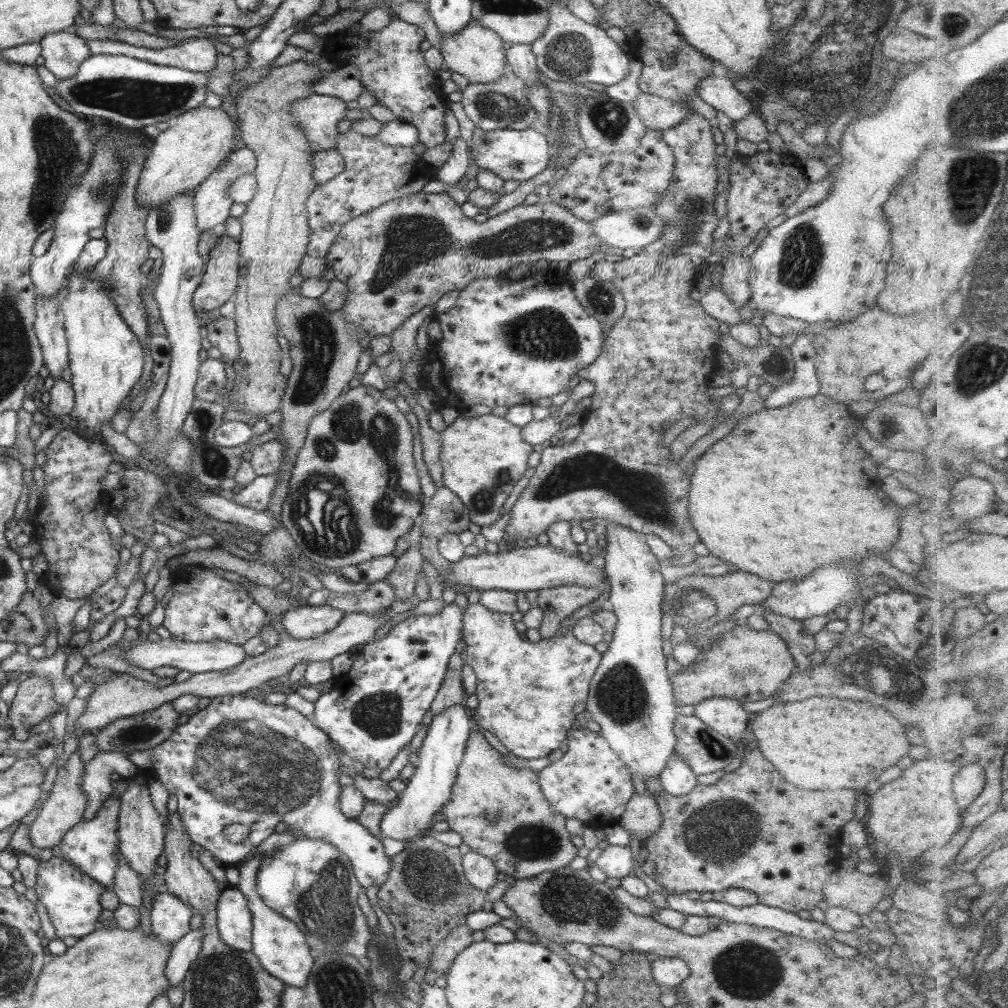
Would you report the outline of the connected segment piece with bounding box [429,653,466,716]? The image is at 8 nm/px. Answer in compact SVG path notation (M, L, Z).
M454 653L449 658L443 683L436 693L435 699L431 702L429 712L432 716L437 716L453 704L465 702L466 695L462 687L461 677L462 666L460 654Z

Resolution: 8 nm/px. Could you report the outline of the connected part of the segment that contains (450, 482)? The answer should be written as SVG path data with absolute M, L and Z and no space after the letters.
M488 413L475 417L460 415L439 432L444 487L450 490L466 508L468 517L479 528L493 524L499 510L519 478L530 472L527 456L534 449L521 439L521 429L503 417Z

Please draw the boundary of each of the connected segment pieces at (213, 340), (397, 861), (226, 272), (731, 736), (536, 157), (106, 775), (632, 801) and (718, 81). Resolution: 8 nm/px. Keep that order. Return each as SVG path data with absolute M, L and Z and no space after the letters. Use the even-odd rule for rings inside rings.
M221 316L207 321L204 327L211 346L221 352L221 360L231 364L239 352L234 320L230 316Z
M425 835L415 838L403 849L390 858L390 869L387 880L377 890L379 908L389 916L395 930L395 942L398 956L402 959L398 979L405 982L417 968L428 968L428 962L434 946L443 940L451 930L466 922L467 914L481 910L485 892L473 888L464 877L462 856L457 847L449 847Z
M224 234L216 238L207 253L201 282L192 295L191 305L195 312L214 312L233 298L239 281L240 265L237 240Z
M711 697L694 705L694 716L704 725L726 736L732 743L740 745L739 740L749 729L751 714L745 712L737 700L725 697Z
M475 127L467 146L471 149L473 163L479 170L489 170L503 182L507 180L521 182L539 175L548 166L551 147L549 139L531 128L483 132Z
M97 751L96 755L84 764L81 777L81 790L86 793L88 801L82 821L93 819L101 806L101 802L112 792L111 774L115 773L127 779L131 766L127 760L129 752Z
M634 793L625 803L623 814L618 818L617 824L629 832L635 842L643 842L646 836L655 832L661 824L655 799L648 793Z
M710 74L696 82L696 95L709 104L714 110L719 110L729 120L737 122L752 114L753 104L733 87L732 80L727 77L716 77Z

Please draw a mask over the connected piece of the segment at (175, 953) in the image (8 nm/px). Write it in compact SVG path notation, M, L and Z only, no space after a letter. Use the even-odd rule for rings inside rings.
M200 927L190 930L177 942L174 942L164 970L168 986L176 986L179 982L182 982L191 962L199 952L203 935L204 930Z

